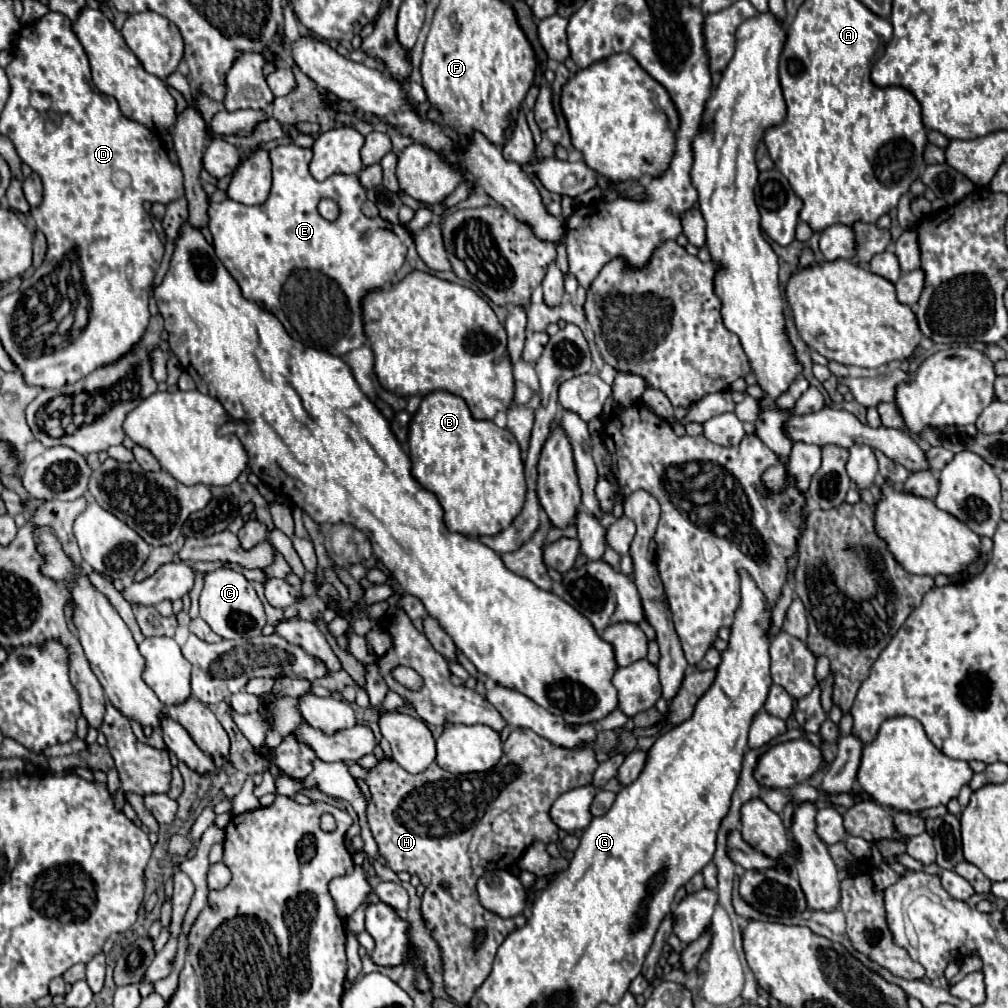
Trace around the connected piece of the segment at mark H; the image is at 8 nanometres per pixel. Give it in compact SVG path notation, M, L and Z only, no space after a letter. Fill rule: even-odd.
M514 729L504 741L504 751L496 767L482 773L452 775L432 763L424 773L412 775L396 765L394 759L386 757L382 757L372 769L350 763L352 775L356 775L356 779L364 781L370 787L372 799L368 803L366 819L380 855L386 859L392 871L408 871L410 875L418 875L426 885L426 891L422 895L422 913L442 949L446 991L460 1005L466 1005L468 999L472 999L472 995L476 993L476 987L480 987L480 983L484 983L484 979L488 979L488 975L492 973L494 955L500 943L526 923L524 913L504 919L484 909L476 899L478 877L482 877L486 869L510 869L534 841L542 841L546 845L556 843L558 827L548 817L548 807L556 801L558 795L574 787L588 785L596 767L598 761L592 745L580 745L576 749L556 747L548 743L548 739L536 735L532 729ZM440 881L448 881L450 889L444 891L438 885ZM480 927L486 927L488 935L480 949L474 951L472 939Z

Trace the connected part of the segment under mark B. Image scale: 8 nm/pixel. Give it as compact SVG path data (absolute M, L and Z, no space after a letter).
M434 391L422 399L416 415L410 421L408 447L414 477L422 487L438 497L440 505L444 507L444 523L450 531L468 537L494 535L506 529L520 513L526 495L526 481L520 447L514 435L508 429L500 429L492 421L474 419L468 405L458 395L452 395L448 391Z

